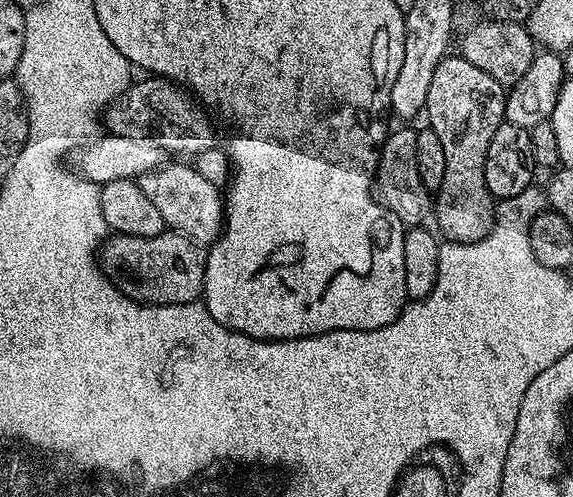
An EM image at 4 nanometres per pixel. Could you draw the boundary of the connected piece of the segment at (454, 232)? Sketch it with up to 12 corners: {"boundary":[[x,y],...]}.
{"boundary":[[464,56],[433,73],[425,117],[445,149],[433,200],[444,241],[495,225],[485,154],[504,85]]}

